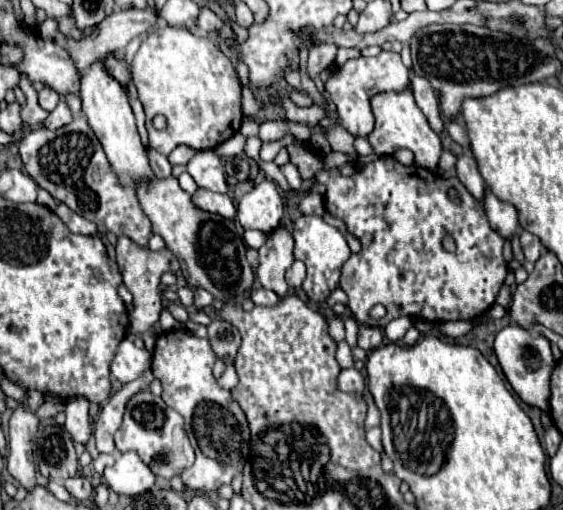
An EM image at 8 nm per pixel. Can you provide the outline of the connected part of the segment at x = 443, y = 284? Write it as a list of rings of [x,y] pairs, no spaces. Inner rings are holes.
[[[295,140],[287,146],[291,164],[297,166],[303,180],[311,178],[315,184],[325,184],[327,192],[323,194],[325,208],[331,216],[339,216],[345,222],[347,230],[361,242],[361,252],[351,254],[341,268],[339,286],[349,296],[349,310],[355,320],[365,326],[383,328],[399,316],[421,318],[427,322],[449,322],[461,318],[477,318],[485,314],[497,298],[499,288],[507,276],[507,262],[503,260],[503,242],[505,238],[487,226],[483,218],[483,208],[477,198],[473,198],[459,178],[443,178],[437,172],[431,172],[421,166],[403,166],[395,156],[381,156],[375,162],[359,168],[351,176],[343,176],[337,168],[323,170],[323,160],[317,156],[319,150],[311,148],[307,142]],[[455,186],[461,200],[453,202],[447,196],[447,188]],[[451,236],[455,240],[455,250],[443,250],[443,238]],[[383,302],[387,314],[381,320],[369,318],[371,306]]]

